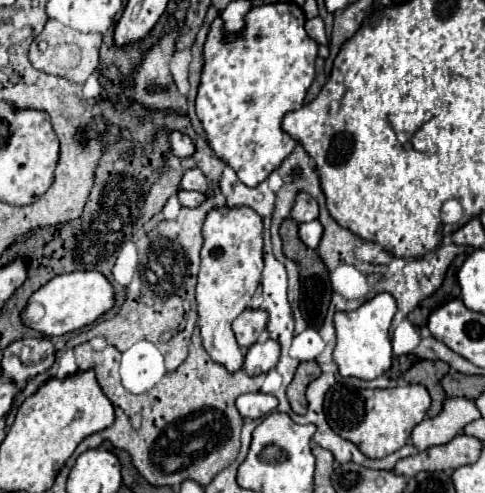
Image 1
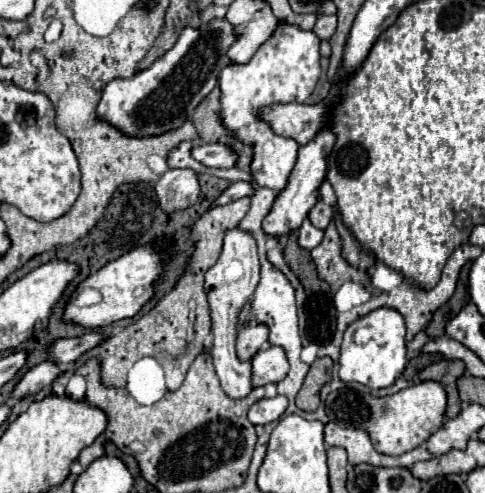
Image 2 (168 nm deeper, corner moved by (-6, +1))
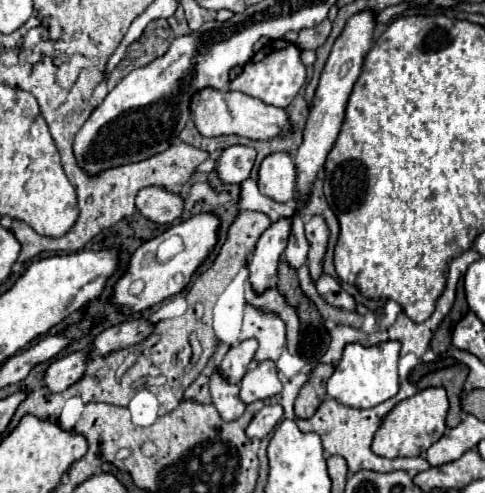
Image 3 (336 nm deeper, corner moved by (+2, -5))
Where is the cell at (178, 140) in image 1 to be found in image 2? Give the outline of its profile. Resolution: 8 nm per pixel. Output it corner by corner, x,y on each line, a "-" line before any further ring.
202,144
192,148
192,158
202,162
204,166
214,168
230,168
236,164
236,154
222,144

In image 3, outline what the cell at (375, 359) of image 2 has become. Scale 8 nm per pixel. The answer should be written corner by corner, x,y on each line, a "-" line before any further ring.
384,342
372,348
364,348
360,344
348,344
342,354
342,360
336,364
334,374
326,384
328,396
352,408
372,408
376,404
386,402
388,398
396,396
400,390
398,356
400,356
398,342

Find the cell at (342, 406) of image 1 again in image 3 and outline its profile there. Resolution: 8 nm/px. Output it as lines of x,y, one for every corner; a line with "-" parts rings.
426,388
420,390
416,396
400,402
380,424
372,452
384,458
398,458
398,456
420,456
426,452
434,442
442,438
446,432
446,414
448,414
448,398
444,388

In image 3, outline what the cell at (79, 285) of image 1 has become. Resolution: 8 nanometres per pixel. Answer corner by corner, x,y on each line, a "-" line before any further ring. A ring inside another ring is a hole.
202,212
202,214
196,214
196,216
188,218
188,220
182,220
182,222
174,224
164,234
160,234
160,236
148,240
146,244
142,244
132,254
126,274
116,282
112,302
122,306
124,314
132,314
132,312
142,312
142,310
146,310
146,308
150,308
154,304
160,304
162,300
178,294
178,292
182,292
188,286
188,282
192,280
198,266
214,250
214,246
218,242
218,230
220,230
220,218
216,214
212,214
212,212
-
170,234
176,234
176,236
182,238
184,250
180,254
176,254
168,264
160,264
160,262
156,262
156,248
158,248
160,240
168,238

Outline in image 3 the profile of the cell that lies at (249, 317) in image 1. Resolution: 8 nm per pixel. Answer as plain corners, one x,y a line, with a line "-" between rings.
244,340
244,342
234,344
234,346
226,352
226,356
224,356
222,364
220,364
220,374
222,374
228,382
238,384
238,382
242,380
242,376
246,374
248,366
250,366
250,362
252,362
252,358
254,358
256,348
258,348
258,342
256,342
256,340

